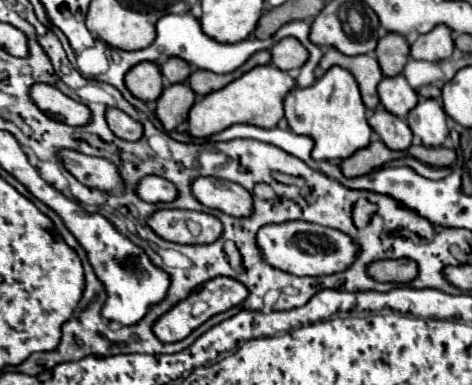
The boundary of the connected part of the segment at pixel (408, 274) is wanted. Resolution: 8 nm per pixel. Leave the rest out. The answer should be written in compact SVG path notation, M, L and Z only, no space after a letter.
M377 260L369 266L369 276L373 276L379 282L397 282L397 284L409 284L419 274L415 260Z

